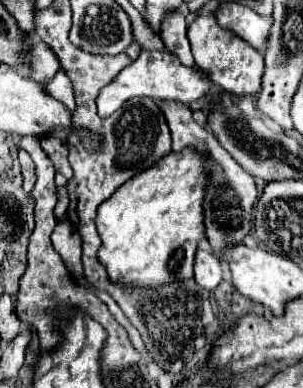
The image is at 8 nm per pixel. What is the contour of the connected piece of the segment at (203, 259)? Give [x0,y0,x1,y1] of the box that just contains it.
[195,251,221,289]

